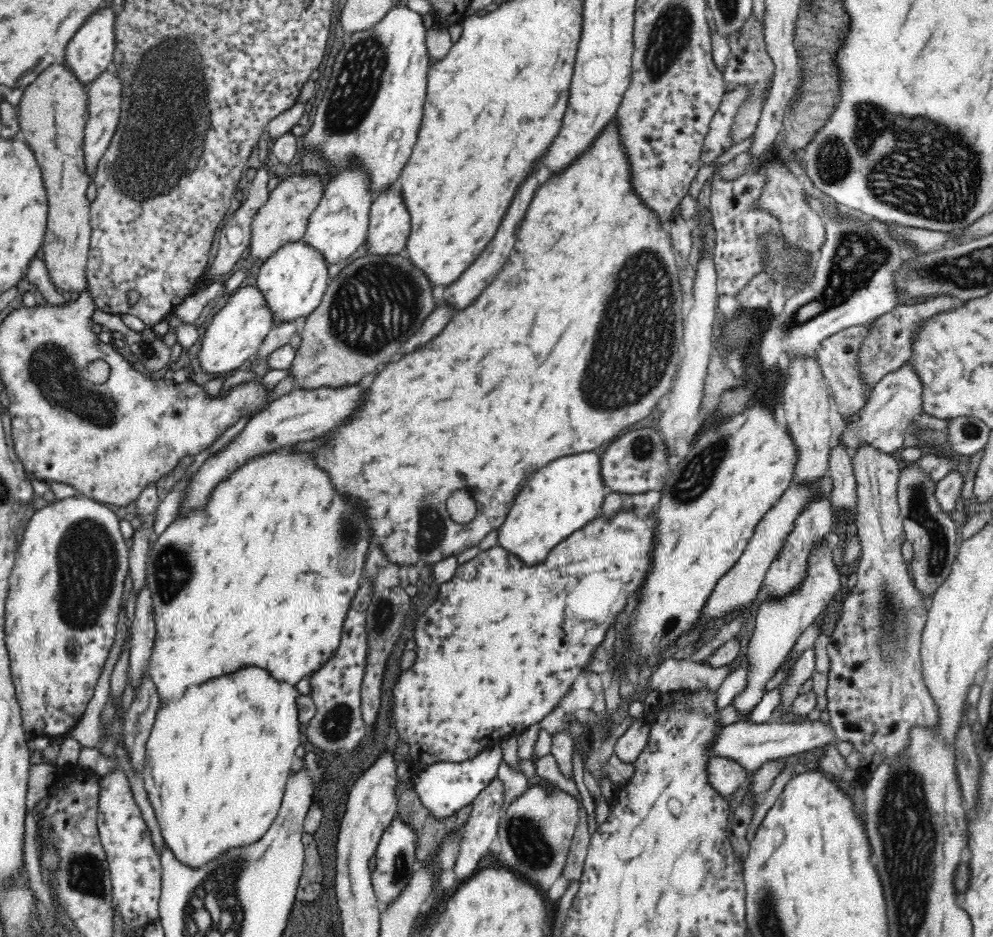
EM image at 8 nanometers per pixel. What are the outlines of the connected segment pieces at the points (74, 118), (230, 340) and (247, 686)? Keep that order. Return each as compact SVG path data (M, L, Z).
M64 63L50 65L37 78L25 87L18 114L20 136L36 157L48 194L46 230L39 255L56 290L66 296L72 292L80 294L87 290L87 260L91 239L91 202L86 197L86 188L92 185L92 176L88 177L84 171L82 153L82 136L89 114L86 107L87 86L82 85Z
M246 286L232 294L226 305L218 311L207 326L198 362L203 372L224 377L238 370L250 356L257 354L266 334L273 327L270 309L258 287Z
M250 668L250 670L240 670L240 672L232 674L232 676L222 676L222 678L210 680L210 682L206 682L202 686L192 686L186 692L186 696L183 696L179 701L162 704L158 709L150 737L146 743L142 782L144 783L144 791L148 795L148 802L154 809L154 817L158 821L165 846L170 849L170 852L174 853L174 857L182 865L192 869L205 867L208 862L225 855L229 850L245 848L245 846L257 843L266 834L281 807L291 769L298 762L294 756L294 750L298 748L298 744L302 740L300 736L301 722L298 720L296 702L298 694L294 686L286 686L286 682L276 682L274 678L270 678L270 674L266 670Z

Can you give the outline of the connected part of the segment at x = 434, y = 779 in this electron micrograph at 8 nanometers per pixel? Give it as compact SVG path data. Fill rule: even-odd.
M499 743L461 763L435 762L414 778L418 798L436 819L450 818L450 815L456 814L464 805L472 804L480 792L496 778L499 766L504 761L502 750Z

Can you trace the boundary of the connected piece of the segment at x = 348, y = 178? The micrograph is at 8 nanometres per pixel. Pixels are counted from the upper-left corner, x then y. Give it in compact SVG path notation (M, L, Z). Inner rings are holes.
M360 169L342 171L329 180L318 206L311 214L303 240L306 245L314 247L326 265L336 264L353 254L366 241L368 218L374 197L368 191L368 177Z

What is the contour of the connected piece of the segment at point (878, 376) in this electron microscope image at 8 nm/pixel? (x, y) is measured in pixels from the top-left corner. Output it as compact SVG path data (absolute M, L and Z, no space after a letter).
M938 295L922 302L903 302L896 305L890 312L882 314L882 316L878 316L874 320L870 320L868 334L866 334L866 338L862 340L862 344L860 344L858 352L856 352L858 353L858 358L856 358L858 366L856 367L858 367L858 373L860 373L862 385L872 390L886 374L894 372L908 363L910 350L912 350L912 336L914 336L918 324L924 318L930 318L930 316L934 316L940 310L950 310L950 308L960 303L962 301L956 300L950 295L944 295L942 297Z

